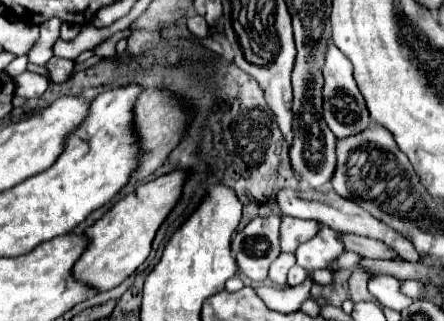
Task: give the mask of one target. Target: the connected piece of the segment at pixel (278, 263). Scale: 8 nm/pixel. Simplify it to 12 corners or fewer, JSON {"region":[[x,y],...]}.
{"region":[[282,253],[270,265],[270,281],[284,285],[288,269],[296,263],[292,253]]}

